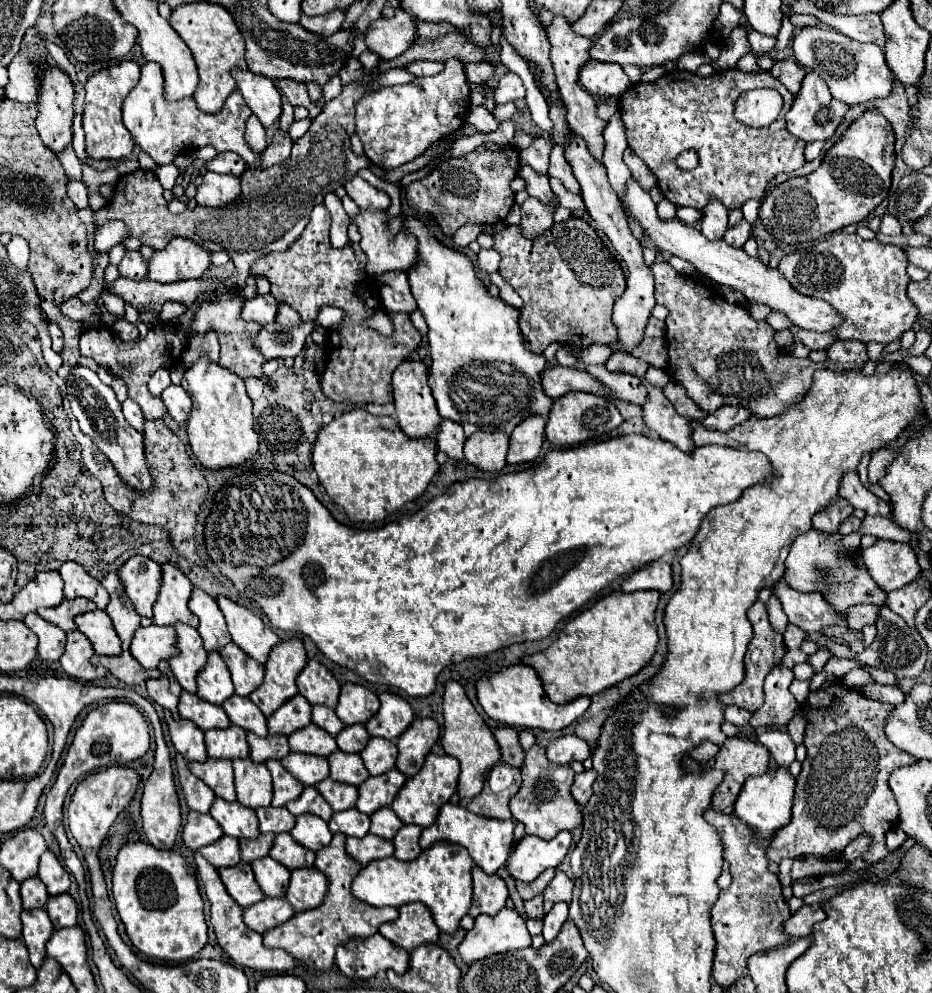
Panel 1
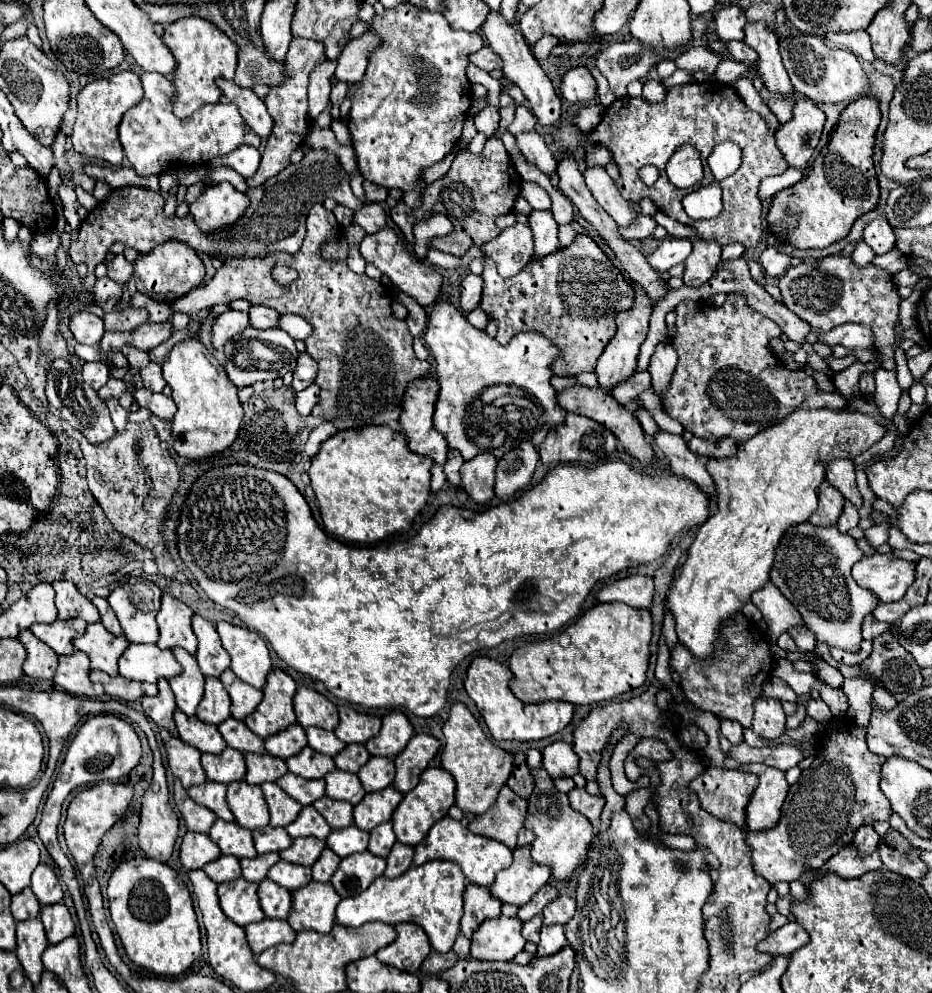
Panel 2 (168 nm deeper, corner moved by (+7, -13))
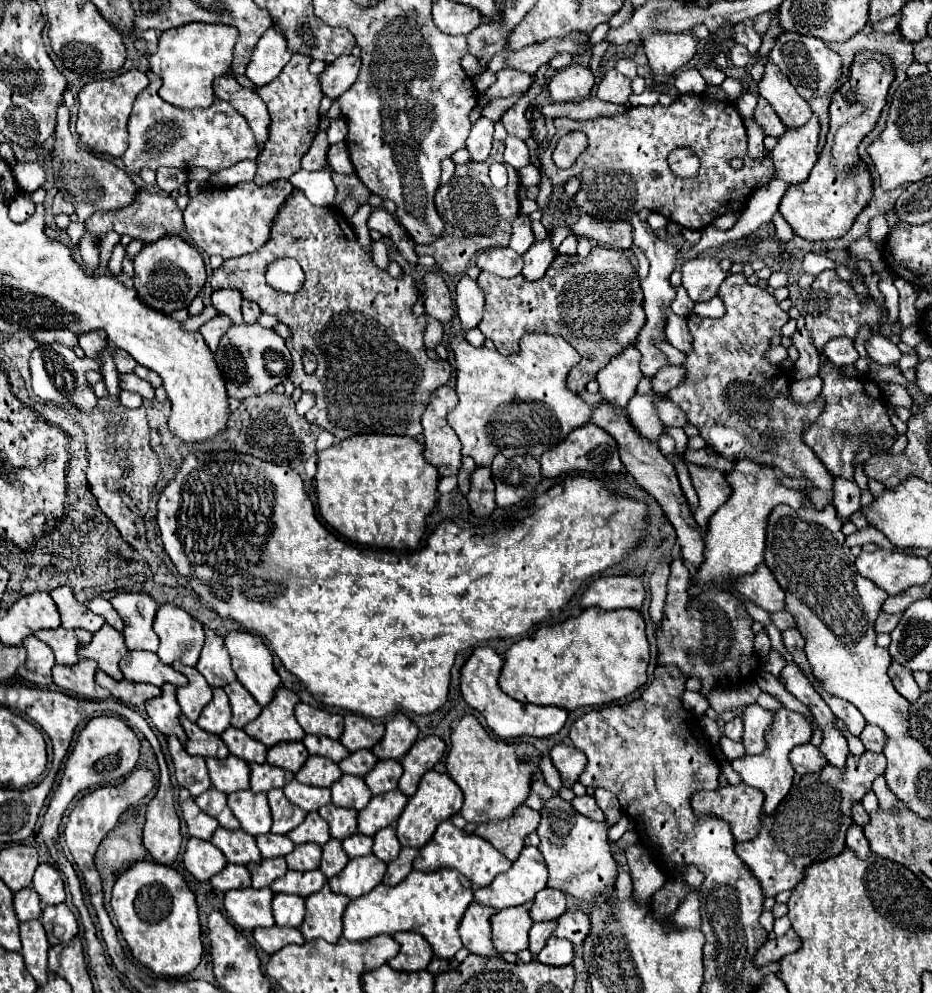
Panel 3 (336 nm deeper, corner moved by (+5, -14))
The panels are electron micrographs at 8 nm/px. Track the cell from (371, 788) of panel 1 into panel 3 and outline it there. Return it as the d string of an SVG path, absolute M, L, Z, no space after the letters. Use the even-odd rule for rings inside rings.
M400 790L372 796L368 806L358 812L358 832L374 836L378 830L394 824L402 814L406 802L408 796L404 796Z

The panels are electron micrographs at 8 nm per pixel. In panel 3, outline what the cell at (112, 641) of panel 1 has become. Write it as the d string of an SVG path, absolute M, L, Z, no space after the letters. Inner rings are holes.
M104 624L92 638L92 642L88 646L82 646L78 650L80 658L92 658L98 662L98 668L102 672L106 672L108 676L112 676L114 680L122 680L122 672L118 668L120 658L128 652L126 644L124 644L124 636L114 630L112 626Z

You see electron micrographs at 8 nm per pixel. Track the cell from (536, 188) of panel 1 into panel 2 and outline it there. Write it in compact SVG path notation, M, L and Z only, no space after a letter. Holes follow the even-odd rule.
M532 211L528 217L530 229L534 233L534 255L532 259L546 257L560 249L558 241L558 223L554 221L550 211Z

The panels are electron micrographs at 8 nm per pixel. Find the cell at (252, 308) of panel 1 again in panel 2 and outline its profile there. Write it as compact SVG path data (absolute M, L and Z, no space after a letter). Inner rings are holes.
M226 311L226 313L218 315L212 323L212 347L214 347L214 351L220 351L228 339L242 333L242 329L246 329L248 325L250 323L248 323L246 311Z

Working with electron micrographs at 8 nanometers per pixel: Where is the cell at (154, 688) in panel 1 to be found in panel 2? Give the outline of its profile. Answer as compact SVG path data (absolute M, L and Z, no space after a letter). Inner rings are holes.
M166 679L158 681L158 695L156 697L142 697L142 709L144 713L160 727L168 729L172 735L176 735L176 725L174 725L174 711L176 703L172 697L172 689Z

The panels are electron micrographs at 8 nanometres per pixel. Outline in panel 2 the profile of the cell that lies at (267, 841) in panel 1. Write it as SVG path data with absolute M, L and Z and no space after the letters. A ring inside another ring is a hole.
M266 853L266 855L258 855L254 859L240 859L240 865L242 865L242 875L246 881L254 881L254 883L260 883L266 879L268 875L268 869L272 865L276 865L280 861L280 855L278 853Z

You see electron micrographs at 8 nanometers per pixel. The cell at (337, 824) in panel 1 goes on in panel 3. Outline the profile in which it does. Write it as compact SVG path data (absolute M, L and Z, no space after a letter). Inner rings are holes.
M360 832L352 834L350 838L342 840L342 848L348 854L348 858L356 858L356 856L368 856L372 852L372 838L364 836Z

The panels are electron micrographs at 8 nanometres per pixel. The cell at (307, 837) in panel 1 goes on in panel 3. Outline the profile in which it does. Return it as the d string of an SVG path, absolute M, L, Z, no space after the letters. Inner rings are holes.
M300 844L286 856L286 862L290 870L316 870L320 854L322 850L318 844Z

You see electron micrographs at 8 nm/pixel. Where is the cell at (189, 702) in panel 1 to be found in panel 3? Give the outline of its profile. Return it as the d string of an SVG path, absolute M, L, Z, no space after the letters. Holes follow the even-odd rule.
M180 718L180 724L188 736L186 742L186 750L192 756L214 756L214 758L226 758L228 756L228 748L222 742L222 738L218 734L210 734L202 728L198 728L194 722L190 722L188 718Z

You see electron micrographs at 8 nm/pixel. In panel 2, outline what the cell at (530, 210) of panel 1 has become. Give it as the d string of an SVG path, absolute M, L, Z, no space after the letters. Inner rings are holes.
M516 223L512 227L506 227L496 239L488 241L482 251L496 263L502 277L514 277L532 259L532 231L528 225Z

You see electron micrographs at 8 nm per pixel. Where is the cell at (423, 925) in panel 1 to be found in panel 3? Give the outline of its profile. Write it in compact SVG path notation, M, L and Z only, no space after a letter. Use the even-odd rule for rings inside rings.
M398 932L394 934L394 940L400 944L400 952L386 962L394 970L418 972L426 968L434 956L432 946L426 942L426 938L422 938L422 934Z

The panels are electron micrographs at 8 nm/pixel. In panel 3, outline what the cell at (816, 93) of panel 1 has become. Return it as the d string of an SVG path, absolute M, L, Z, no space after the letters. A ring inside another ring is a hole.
M812 114L804 126L790 128L778 138L778 144L772 150L772 158L778 166L776 178L782 178L788 184L798 184L808 178L818 158L818 132L820 118L818 114Z

